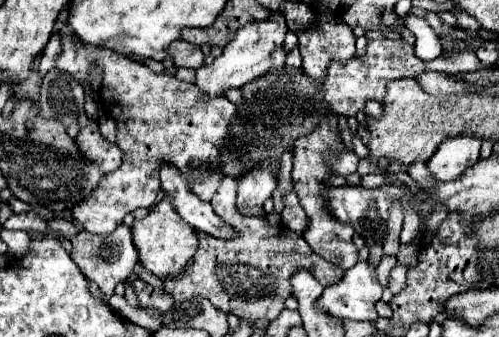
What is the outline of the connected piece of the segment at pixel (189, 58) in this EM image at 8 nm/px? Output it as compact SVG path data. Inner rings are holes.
M174 41L168 49L168 55L174 59L176 67L190 67L200 69L204 65L204 53L198 45L192 45L188 41Z

